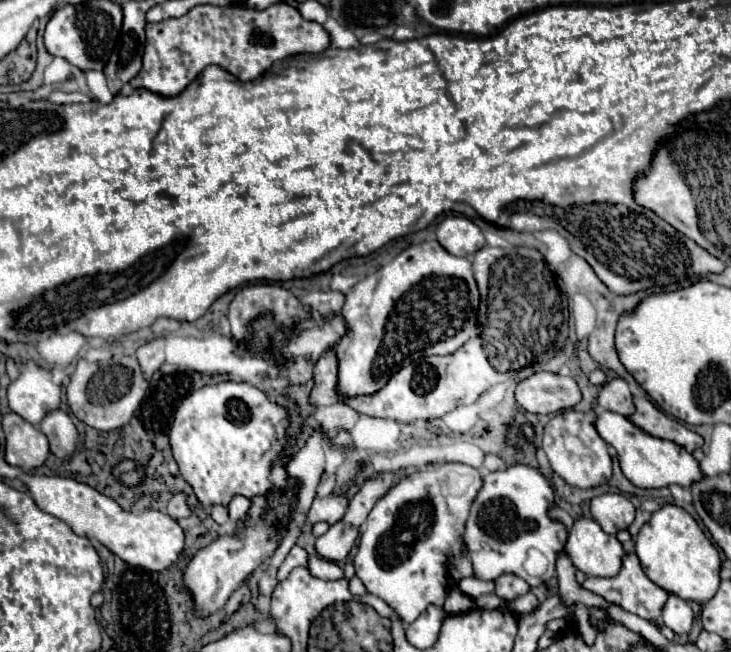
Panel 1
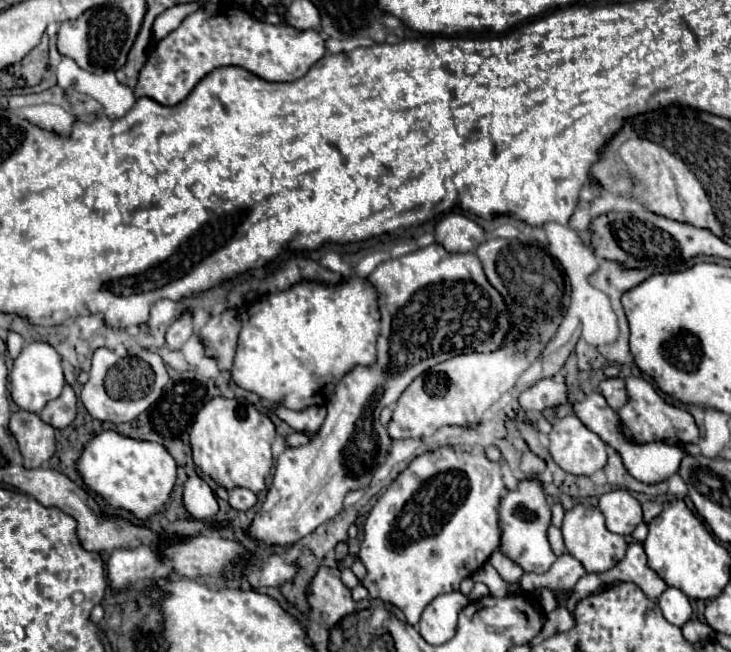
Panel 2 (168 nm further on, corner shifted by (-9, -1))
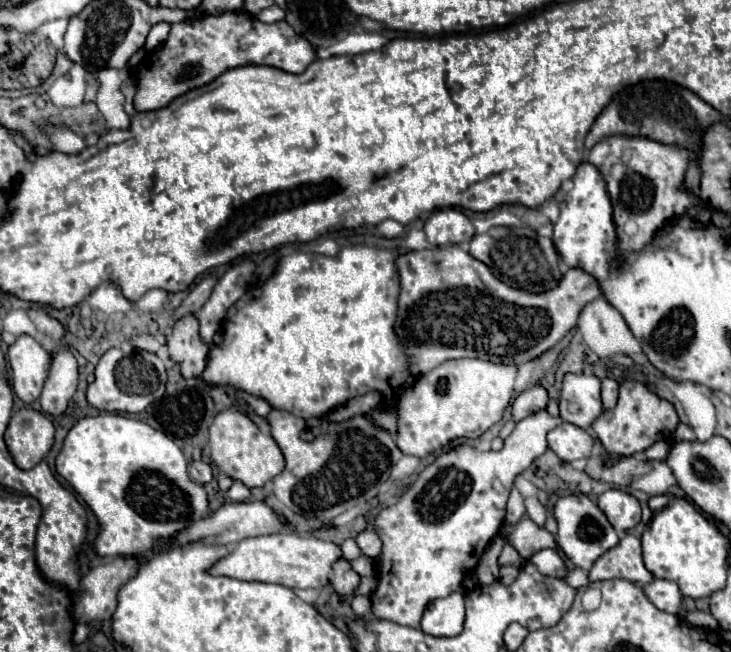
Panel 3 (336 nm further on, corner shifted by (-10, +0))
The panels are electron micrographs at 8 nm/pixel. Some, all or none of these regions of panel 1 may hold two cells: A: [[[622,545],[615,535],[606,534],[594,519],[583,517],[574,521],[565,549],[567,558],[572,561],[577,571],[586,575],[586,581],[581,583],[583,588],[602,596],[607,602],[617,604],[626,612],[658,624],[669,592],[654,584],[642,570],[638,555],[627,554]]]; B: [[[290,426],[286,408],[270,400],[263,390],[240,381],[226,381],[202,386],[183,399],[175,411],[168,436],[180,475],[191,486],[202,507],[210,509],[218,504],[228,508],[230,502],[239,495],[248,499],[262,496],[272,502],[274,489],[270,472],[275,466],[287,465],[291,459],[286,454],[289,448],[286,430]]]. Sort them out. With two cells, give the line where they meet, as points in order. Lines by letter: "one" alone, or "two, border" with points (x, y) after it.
A: two, border (627, 554), (621, 561), (618, 573), (612, 577), (586, 577)
B: one

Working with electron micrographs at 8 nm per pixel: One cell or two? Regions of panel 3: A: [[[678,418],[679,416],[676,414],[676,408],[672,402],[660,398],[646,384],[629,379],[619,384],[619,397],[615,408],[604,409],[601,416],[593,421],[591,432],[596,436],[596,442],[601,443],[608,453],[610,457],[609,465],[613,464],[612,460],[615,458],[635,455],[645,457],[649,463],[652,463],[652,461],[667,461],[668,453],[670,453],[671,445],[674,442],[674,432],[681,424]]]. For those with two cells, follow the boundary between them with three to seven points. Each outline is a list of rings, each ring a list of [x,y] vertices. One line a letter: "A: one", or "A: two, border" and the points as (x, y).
A: two, border (671, 444), (667, 440), (657, 440), (642, 455)

